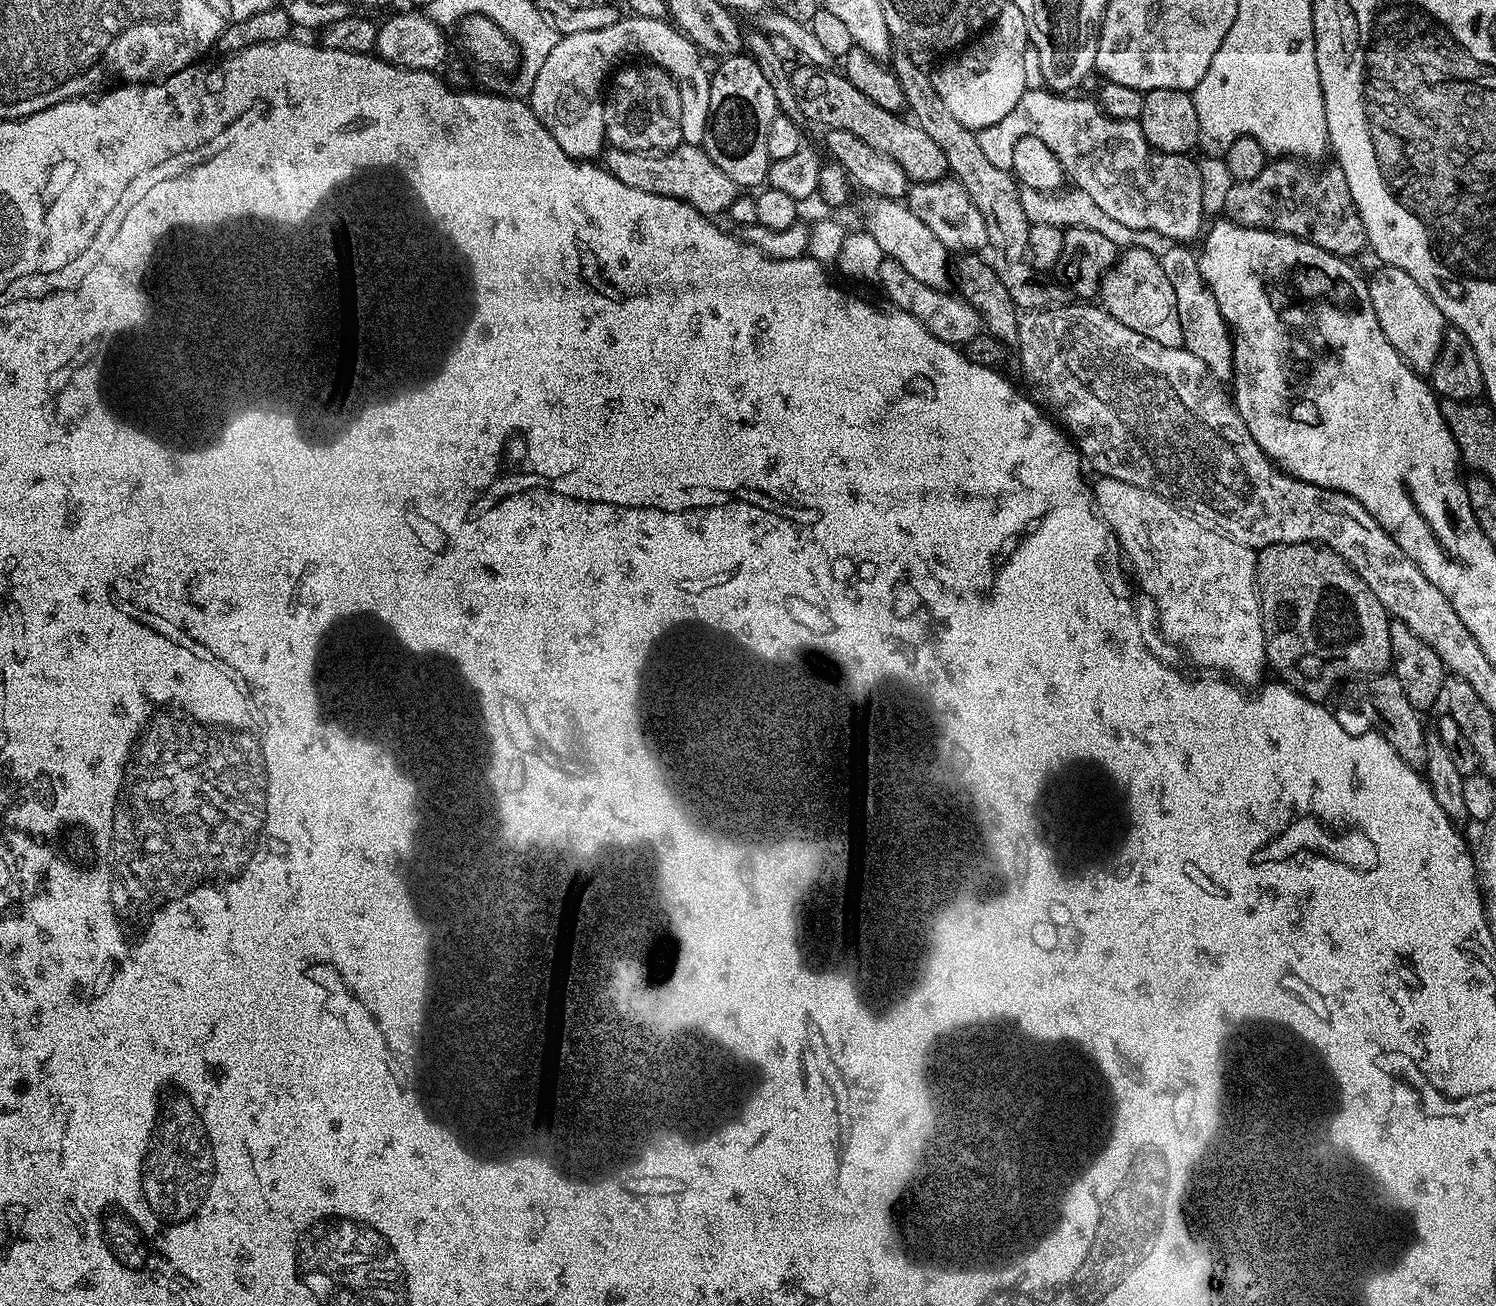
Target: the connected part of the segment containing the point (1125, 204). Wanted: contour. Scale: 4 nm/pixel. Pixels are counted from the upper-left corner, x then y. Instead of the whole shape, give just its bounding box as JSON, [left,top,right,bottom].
[975,87,1206,242]

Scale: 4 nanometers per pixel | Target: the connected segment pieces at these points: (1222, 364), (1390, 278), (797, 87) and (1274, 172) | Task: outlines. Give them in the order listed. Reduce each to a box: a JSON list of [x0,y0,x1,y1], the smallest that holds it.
[[1160,246,1234,382],[1367,266,1446,374],[791,62,949,184],[1223,158,1368,258]]

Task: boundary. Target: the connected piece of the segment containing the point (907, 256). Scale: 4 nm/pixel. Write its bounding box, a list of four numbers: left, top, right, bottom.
[863,196,950,289]

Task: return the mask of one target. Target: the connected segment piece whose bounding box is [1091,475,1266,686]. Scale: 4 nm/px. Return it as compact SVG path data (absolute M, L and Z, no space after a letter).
M1101 475L1097 484L1091 485L1092 502L1096 506L1096 511L1100 513L1100 519L1108 526L1108 531L1116 538L1120 545L1123 563L1127 571L1140 583L1140 588L1156 603L1156 608L1160 611L1160 632L1172 644L1180 647L1180 652L1192 664L1204 668L1200 670L1216 670L1212 668L1221 668L1237 685L1244 684L1259 685L1265 679L1266 657L1264 655L1264 631L1262 630L1262 614L1260 613L1260 597L1256 595L1256 552L1247 548L1245 544L1240 544L1232 536L1225 536L1223 532L1215 527L1209 526L1205 521L1181 510L1167 496L1160 496L1157 492L1152 492L1149 488L1139 488L1130 482L1122 482L1118 478L1110 478Z

